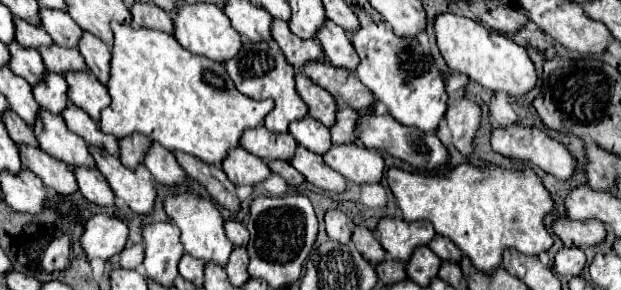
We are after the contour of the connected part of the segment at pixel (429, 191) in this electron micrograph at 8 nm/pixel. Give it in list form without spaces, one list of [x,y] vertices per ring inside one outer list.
[[[462,164],[446,176],[390,168],[388,186],[396,196],[396,204],[406,222],[432,222],[436,234],[450,238],[484,274],[492,274],[500,268],[504,250],[512,248],[526,256],[538,256],[554,244],[552,234],[544,226],[544,218],[554,212],[554,200],[530,168],[508,172],[490,166],[488,178],[484,178],[480,168],[472,164]]]

